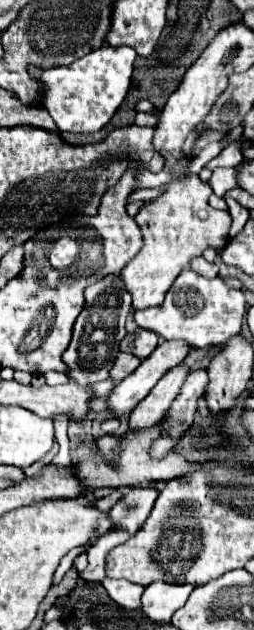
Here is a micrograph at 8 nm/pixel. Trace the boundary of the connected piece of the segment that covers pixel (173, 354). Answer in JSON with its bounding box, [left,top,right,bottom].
[109,340,193,416]

